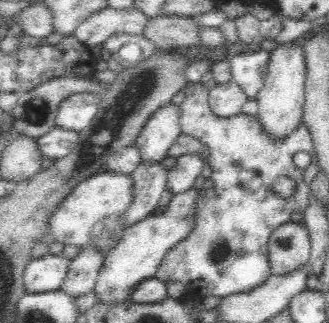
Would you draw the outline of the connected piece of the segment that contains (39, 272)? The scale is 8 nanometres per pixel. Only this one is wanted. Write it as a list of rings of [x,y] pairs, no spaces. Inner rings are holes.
[[[46,254],[30,260],[24,268],[22,285],[26,293],[53,292],[62,286],[68,274],[69,258],[60,254]]]

